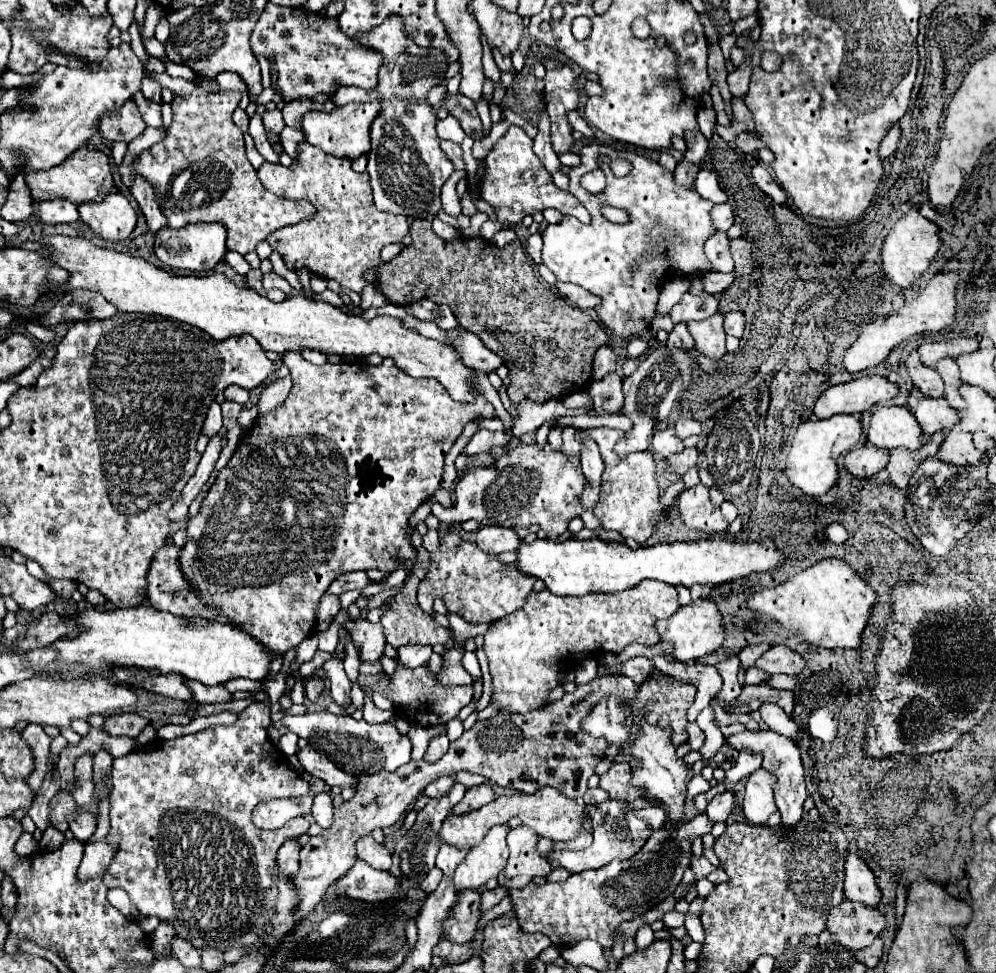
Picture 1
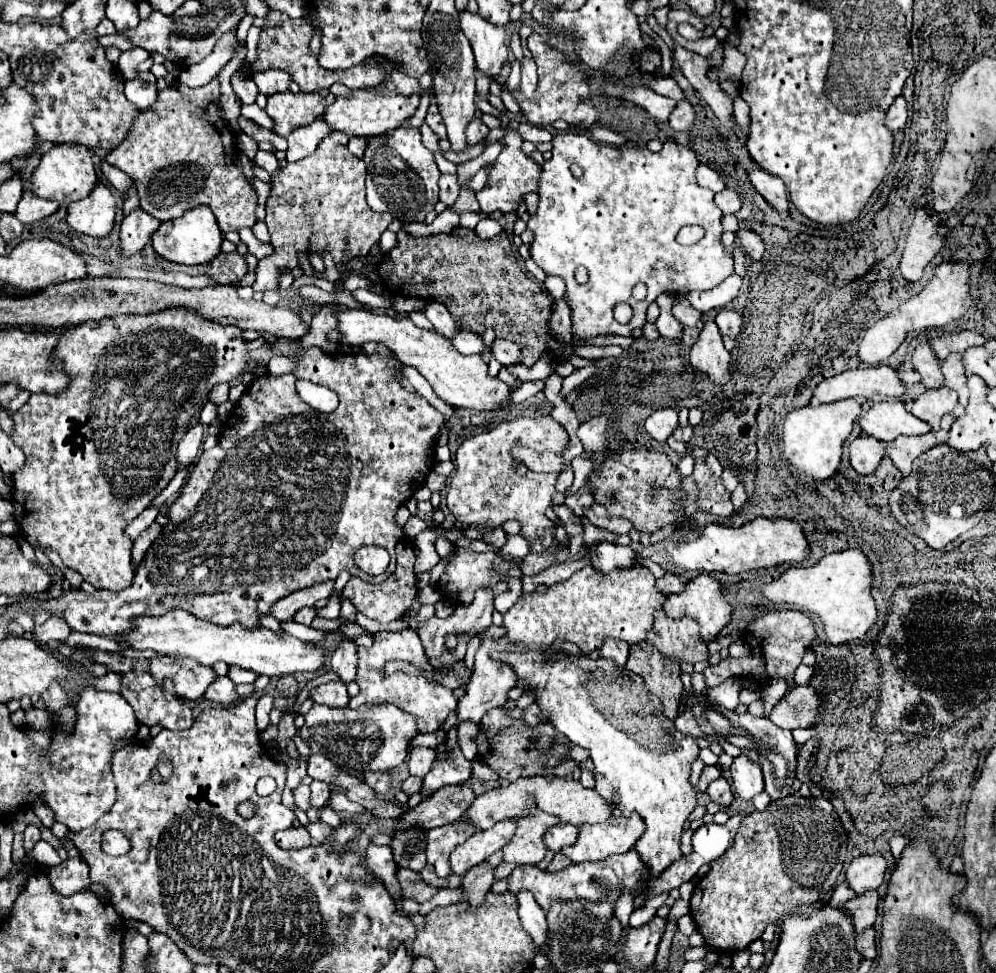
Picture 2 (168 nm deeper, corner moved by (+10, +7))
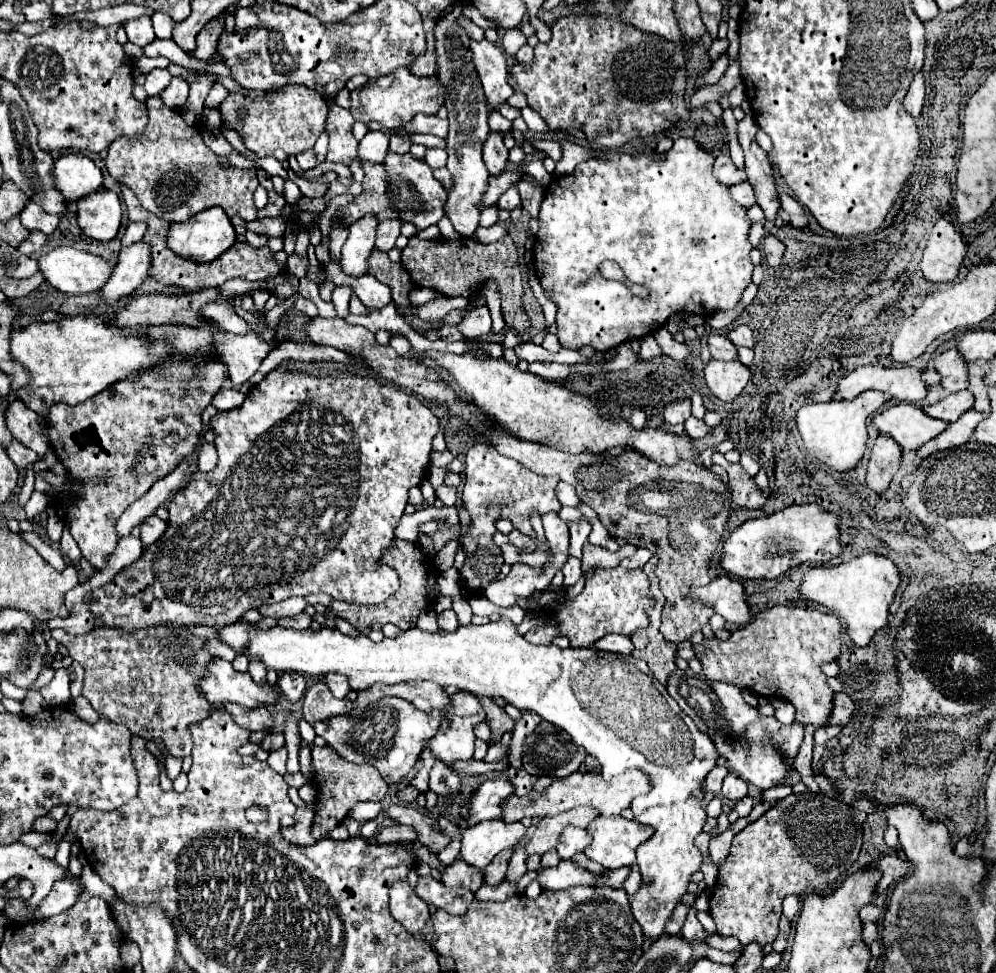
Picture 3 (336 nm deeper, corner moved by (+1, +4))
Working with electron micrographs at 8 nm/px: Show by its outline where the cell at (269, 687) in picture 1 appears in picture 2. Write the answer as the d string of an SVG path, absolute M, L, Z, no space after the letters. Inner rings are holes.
M230 666L228 677L236 684L253 684L257 680L257 676L252 671L243 670L238 666Z

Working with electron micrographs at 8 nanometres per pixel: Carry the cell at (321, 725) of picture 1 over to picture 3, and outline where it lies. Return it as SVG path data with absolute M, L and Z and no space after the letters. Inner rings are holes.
M384 697L382 707L376 711L376 715L372 719L364 717L364 721L362 721L356 717L338 715L338 717L330 719L328 727L324 721L316 723L314 731L316 731L316 735L322 735L326 739L326 743L330 747L334 747L338 751L338 755L342 755L344 759L348 759L352 763L374 765L388 785L396 785L412 771L418 755L422 753L422 745L426 743L426 739L430 735L436 733L438 727L440 727L438 713L414 709L414 705L410 705L406 699Z

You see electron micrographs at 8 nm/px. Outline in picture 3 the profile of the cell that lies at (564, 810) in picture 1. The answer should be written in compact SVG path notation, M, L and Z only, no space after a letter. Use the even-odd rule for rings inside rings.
M630 769L626 773L622 773L620 777L614 777L610 781L604 781L598 773L572 773L566 779L556 779L552 781L552 785L544 791L530 791L524 797L512 795L502 807L504 807L504 815L502 819L506 823L512 821L520 821L524 817L548 817L548 815L558 815L562 811L568 811L572 807L578 805L592 805L600 811L600 815L620 815L622 809L630 807L630 801L642 793L650 791L650 777L646 777L646 773L642 773L640 769Z

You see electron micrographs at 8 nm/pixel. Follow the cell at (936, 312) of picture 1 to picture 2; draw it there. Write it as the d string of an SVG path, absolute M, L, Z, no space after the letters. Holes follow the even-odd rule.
M945 262L939 264L935 268L933 278L927 282L927 286L913 298L909 298L907 302L903 302L897 310L893 310L889 316L877 320L875 324L871 324L859 344L859 360L865 364L881 364L883 360L887 360L897 348L899 344L905 340L905 336L909 332L919 332L925 328L937 328L937 326L945 326L953 320L957 320L959 316L965 314L965 310L971 306L971 298L969 298L969 286L967 286L967 278L969 278L969 264L967 262Z

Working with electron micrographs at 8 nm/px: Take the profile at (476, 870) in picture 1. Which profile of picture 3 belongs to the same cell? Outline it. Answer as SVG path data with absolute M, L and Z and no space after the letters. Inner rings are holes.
M482 821L482 825L472 825L462 831L462 849L460 857L476 867L484 869L500 851L514 847L526 835L526 827L522 823L506 823L498 821Z

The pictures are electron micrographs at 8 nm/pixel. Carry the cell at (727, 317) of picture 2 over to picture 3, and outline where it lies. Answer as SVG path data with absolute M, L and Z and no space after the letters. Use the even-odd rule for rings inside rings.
M738 325L736 329L732 329L728 333L728 339L736 345L736 347L754 347L754 337L752 337L752 329L748 325Z

